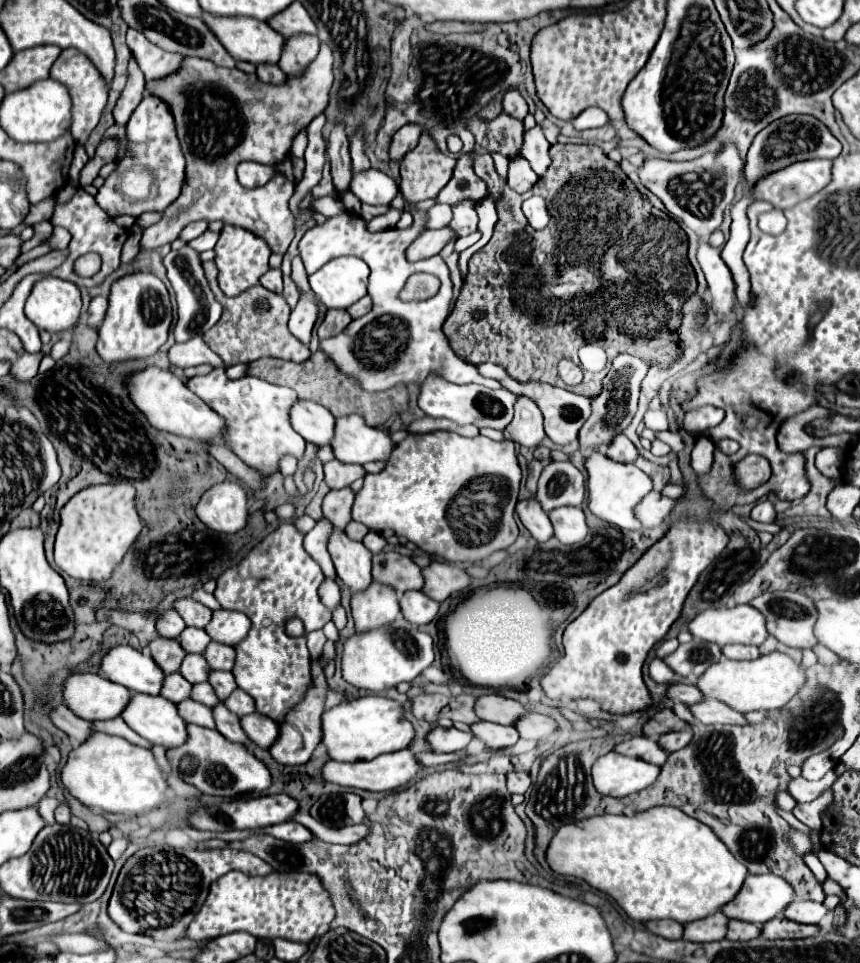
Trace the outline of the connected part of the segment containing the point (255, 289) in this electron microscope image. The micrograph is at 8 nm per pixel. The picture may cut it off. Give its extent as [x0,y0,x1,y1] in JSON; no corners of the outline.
[202,262,310,366]

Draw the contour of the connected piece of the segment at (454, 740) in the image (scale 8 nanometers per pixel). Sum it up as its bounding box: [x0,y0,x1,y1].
[426,726,470,752]

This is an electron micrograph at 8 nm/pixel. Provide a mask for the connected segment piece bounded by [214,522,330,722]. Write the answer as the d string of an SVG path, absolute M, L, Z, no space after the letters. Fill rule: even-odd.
M282 522L262 542L258 542L236 566L216 578L214 596L224 610L244 612L252 626L248 638L236 644L236 662L232 668L238 688L248 692L256 702L256 712L284 722L288 710L304 698L310 686L310 654L306 636L290 638L284 632L288 618L300 618L304 632L320 630L330 622L330 610L320 602L318 586L324 580L320 566L302 546L304 536L290 524Z

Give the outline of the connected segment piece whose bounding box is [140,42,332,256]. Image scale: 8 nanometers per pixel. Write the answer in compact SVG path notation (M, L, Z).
M324 42L320 44L320 54L314 58L312 64L308 64L308 70L304 70L304 74L296 78L286 78L286 82L280 86L268 86L260 82L256 74L246 74L238 68L220 68L214 62L200 60L200 58L186 58L182 68L178 68L174 74L162 80L150 82L146 86L150 94L162 98L170 106L176 118L178 138L182 142L182 150L186 156L188 182L182 188L182 194L164 210L164 218L158 224L144 230L140 248L154 250L154 248L174 242L178 234L182 232L182 228L190 222L220 220L224 224L234 224L234 226L250 230L252 234L264 238L274 254L284 256L294 238L294 216L288 208L288 200L294 194L294 184L286 180L284 176L282 178L276 176L266 186L250 190L238 184L236 166L242 160L254 160L262 164L282 162L286 154L290 152L292 138L298 134L298 130L308 126L310 120L318 116L320 112L324 112L324 108L328 106L330 86L332 86L332 50L330 46L324 46Z

